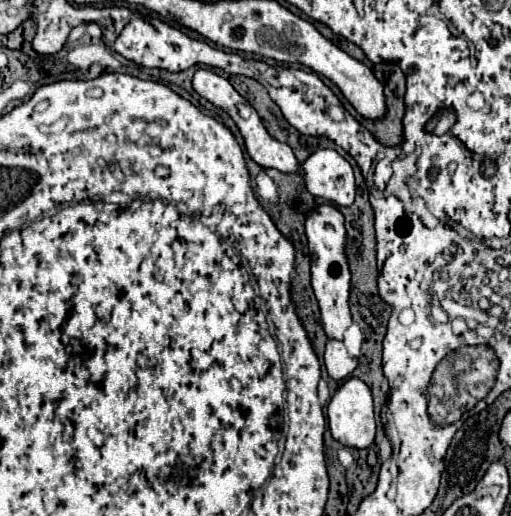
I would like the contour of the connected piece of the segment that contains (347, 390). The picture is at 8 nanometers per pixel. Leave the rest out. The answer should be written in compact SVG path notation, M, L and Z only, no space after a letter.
M360 379L347 380L331 397L327 405L327 419L335 441L351 449L367 449L375 439L375 414L370 388Z

